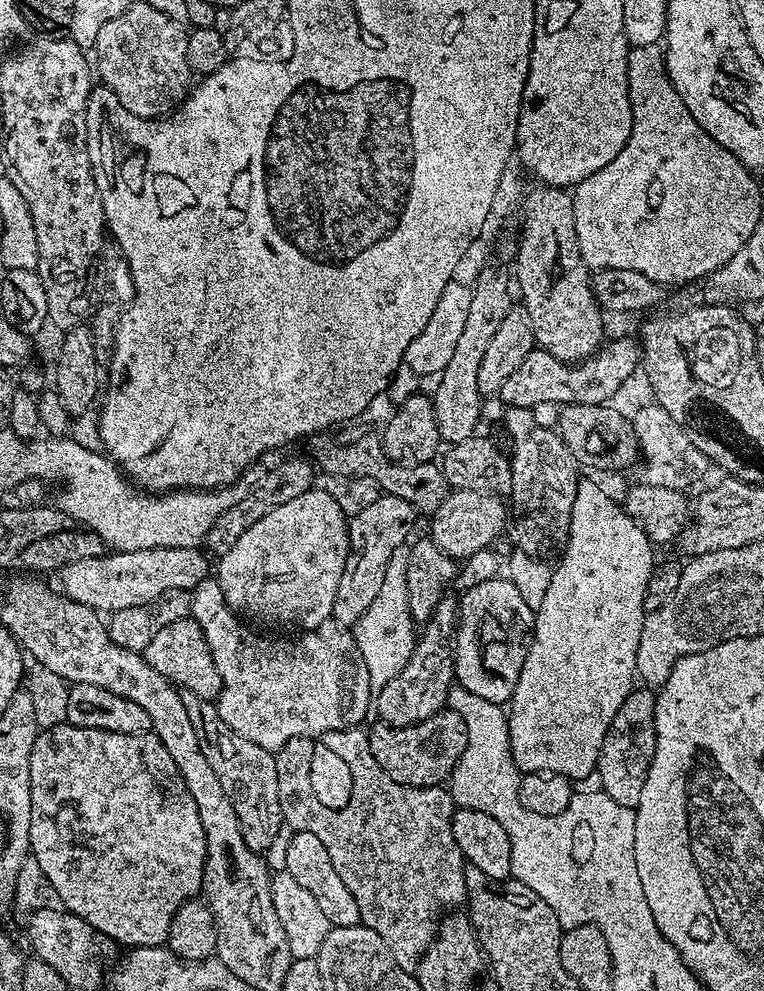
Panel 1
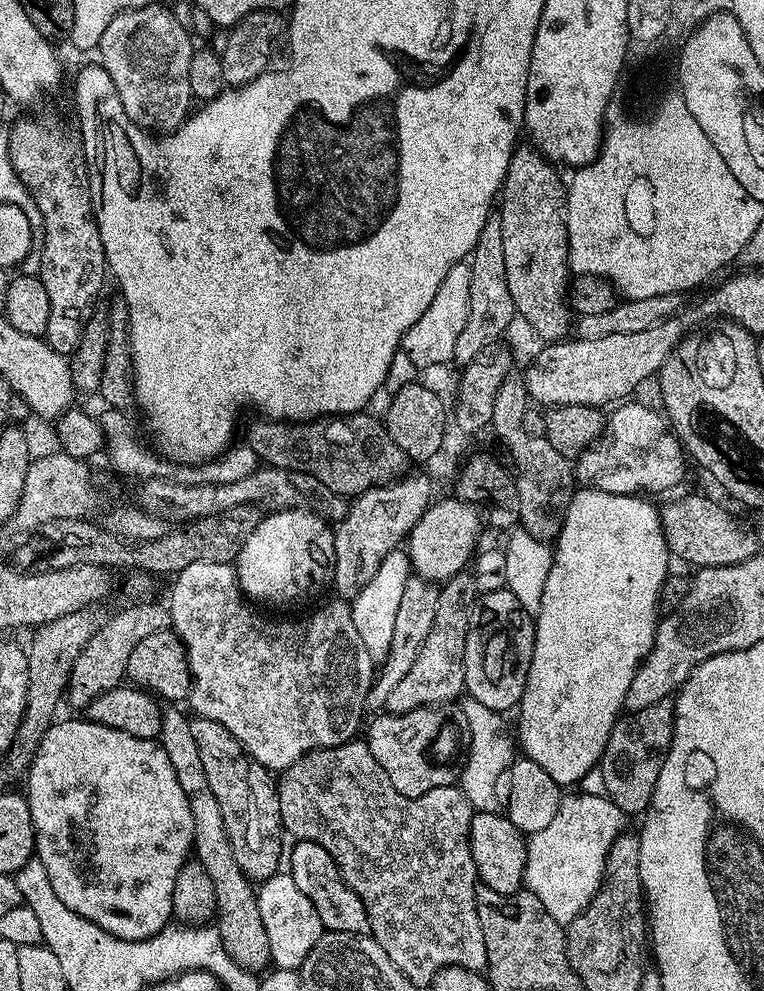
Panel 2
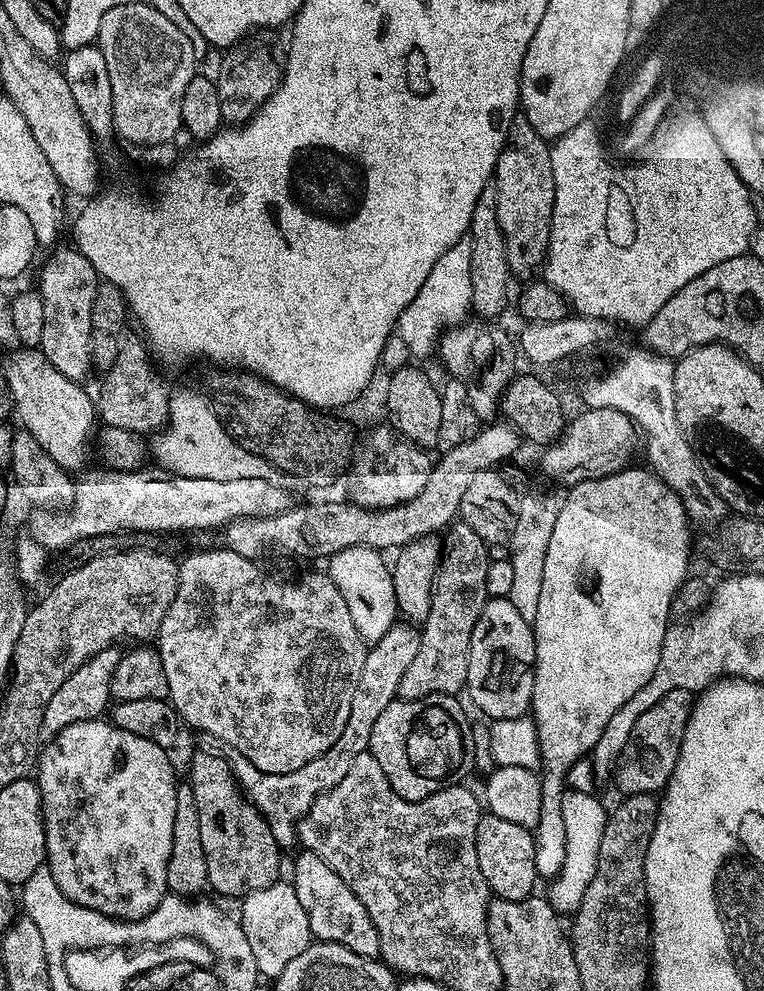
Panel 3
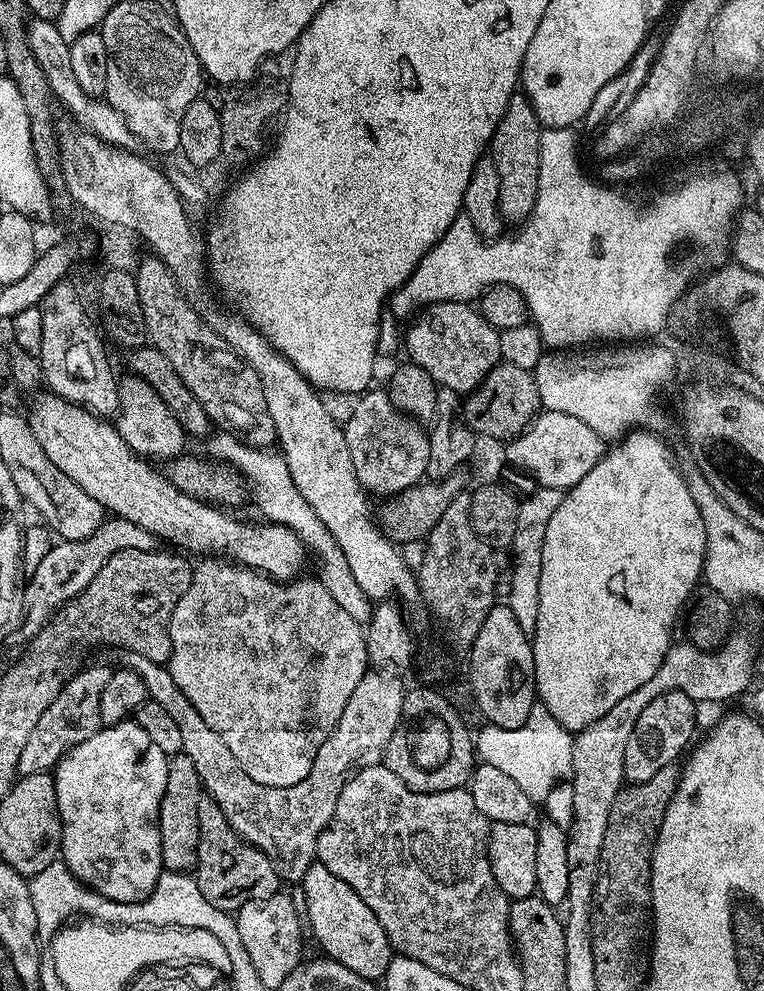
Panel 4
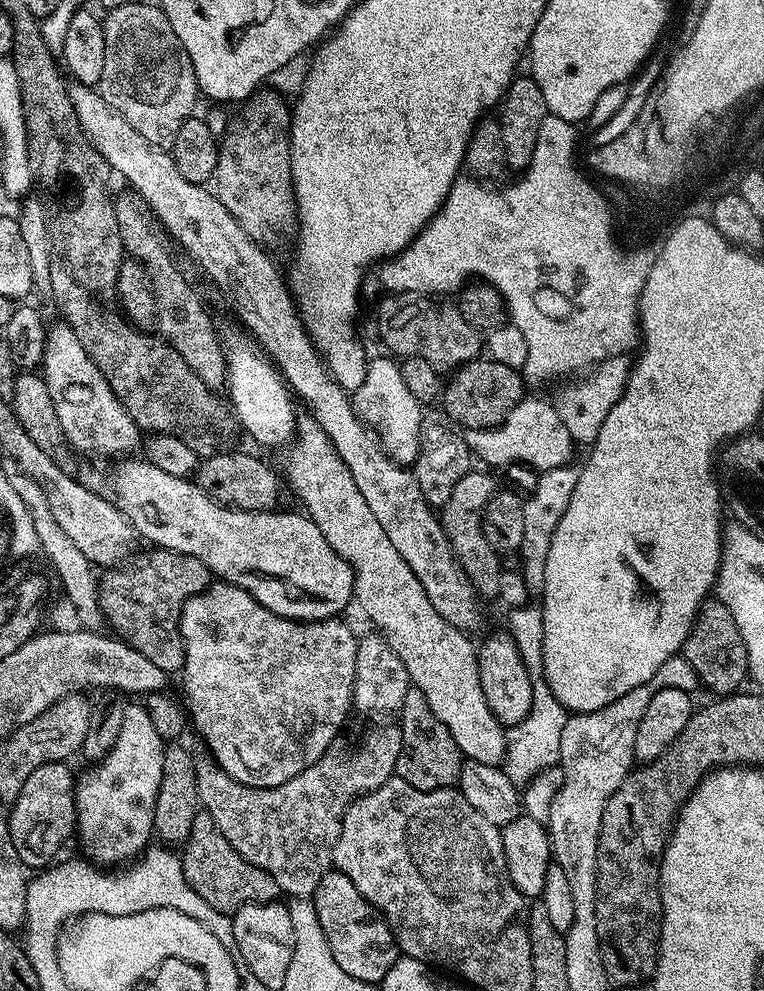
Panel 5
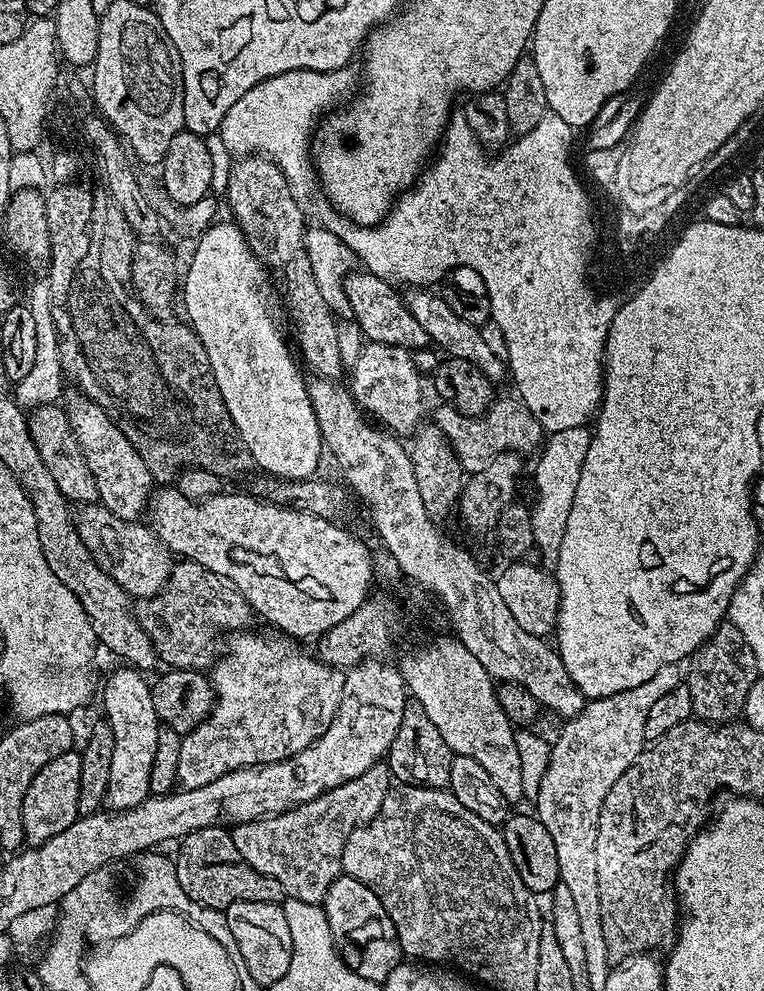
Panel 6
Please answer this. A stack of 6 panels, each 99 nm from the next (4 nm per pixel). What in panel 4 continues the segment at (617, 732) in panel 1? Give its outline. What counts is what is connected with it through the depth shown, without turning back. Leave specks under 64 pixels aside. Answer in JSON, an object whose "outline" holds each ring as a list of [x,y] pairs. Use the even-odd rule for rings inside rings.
{"outline":[[[667,692],[658,694],[658,698],[638,714],[638,722],[634,722],[630,743],[626,746],[624,779],[628,784],[649,781],[658,770],[676,764],[679,756],[689,751],[692,735],[696,732],[696,708],[697,701],[691,700],[687,692]]]}

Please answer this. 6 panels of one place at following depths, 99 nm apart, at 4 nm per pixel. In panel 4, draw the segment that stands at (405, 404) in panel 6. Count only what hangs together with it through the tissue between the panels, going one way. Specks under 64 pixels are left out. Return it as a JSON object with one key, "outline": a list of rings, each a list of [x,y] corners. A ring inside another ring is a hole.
{"outline":[[[369,390],[359,397],[360,400],[352,408],[348,421],[343,421],[342,427],[346,446],[350,446],[350,458],[354,462],[354,474],[364,491],[373,497],[395,498],[408,489],[418,485],[425,479],[430,458],[428,432],[417,421],[406,413],[389,398],[387,391]]]}

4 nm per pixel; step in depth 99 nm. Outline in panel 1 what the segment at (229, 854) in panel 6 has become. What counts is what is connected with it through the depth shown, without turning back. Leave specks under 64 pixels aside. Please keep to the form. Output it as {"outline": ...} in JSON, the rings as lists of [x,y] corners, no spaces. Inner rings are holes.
{"outline":[[[185,691],[180,692],[180,697],[186,706],[186,714],[190,714],[194,734],[198,734],[198,746],[202,754],[206,754],[206,762],[210,762],[210,770],[218,774],[218,782],[222,782],[222,790],[226,790],[226,798],[234,808],[246,846],[251,852],[264,854],[279,838],[284,824],[278,798],[276,756],[230,730],[230,726],[222,722],[212,700],[203,700],[201,696]]]}

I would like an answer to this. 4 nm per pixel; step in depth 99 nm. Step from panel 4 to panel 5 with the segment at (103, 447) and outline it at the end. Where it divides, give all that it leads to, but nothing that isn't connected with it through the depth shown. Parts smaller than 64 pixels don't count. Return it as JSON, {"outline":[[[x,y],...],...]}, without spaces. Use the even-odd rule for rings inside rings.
{"outline":[[[136,458],[121,459],[117,463],[120,465],[113,472],[88,472],[85,476],[82,476],[82,481],[86,487],[112,503],[126,517],[141,541],[149,540],[152,543],[149,545],[156,548],[165,548],[167,552],[181,552],[182,554],[190,554],[190,558],[198,558],[198,562],[206,565],[213,577],[219,578],[223,583],[233,584],[242,590],[246,590],[257,602],[262,606],[266,606],[266,610],[270,610],[282,618],[290,618],[291,620],[331,620],[339,617],[341,615],[340,611],[347,604],[351,605],[353,603],[354,593],[352,587],[354,586],[354,578],[352,577],[352,568],[337,554],[334,546],[330,546],[330,542],[326,542],[326,538],[322,538],[322,530],[318,530],[316,523],[307,514],[301,514],[299,511],[297,511],[298,513],[280,512],[281,510],[247,512],[246,510],[224,508],[218,502],[211,500],[189,477],[174,477],[173,474],[166,474],[166,471],[160,470],[158,466],[152,465],[145,458],[139,458],[139,460],[132,459]]]}

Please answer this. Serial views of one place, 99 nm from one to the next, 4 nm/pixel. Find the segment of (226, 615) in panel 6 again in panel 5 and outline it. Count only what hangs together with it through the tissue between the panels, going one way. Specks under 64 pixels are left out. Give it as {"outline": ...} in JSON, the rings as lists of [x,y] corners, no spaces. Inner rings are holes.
{"outline":[[[165,548],[148,551],[152,552],[146,553],[145,556],[137,555],[131,562],[122,563],[117,567],[109,567],[99,577],[100,609],[107,627],[119,639],[126,641],[131,648],[137,648],[139,652],[146,654],[146,658],[150,658],[150,662],[154,662],[158,670],[175,674],[184,667],[184,643],[180,633],[182,606],[191,596],[198,595],[208,587],[210,573],[206,565],[198,562],[198,558],[190,558],[190,554],[167,552]]]}

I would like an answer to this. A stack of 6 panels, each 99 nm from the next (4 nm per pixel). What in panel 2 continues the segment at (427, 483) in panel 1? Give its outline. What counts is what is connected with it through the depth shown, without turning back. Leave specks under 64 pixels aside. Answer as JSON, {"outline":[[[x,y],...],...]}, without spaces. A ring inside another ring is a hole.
{"outline":[[[353,412],[342,416],[299,422],[256,418],[256,421],[248,428],[246,444],[254,450],[254,454],[265,465],[273,468],[287,468],[290,471],[304,471],[318,478],[318,481],[322,482],[322,485],[326,486],[330,492],[335,492],[343,498],[355,498],[366,490],[401,479],[410,467],[407,454],[396,445],[394,438],[390,438],[387,427],[381,421],[379,424],[374,417],[368,415],[364,412]]]}

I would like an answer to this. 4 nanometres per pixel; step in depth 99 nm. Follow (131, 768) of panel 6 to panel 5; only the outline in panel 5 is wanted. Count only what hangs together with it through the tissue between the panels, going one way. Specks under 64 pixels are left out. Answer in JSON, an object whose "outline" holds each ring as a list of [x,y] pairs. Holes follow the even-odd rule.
{"outline":[[[132,702],[128,704],[122,730],[112,743],[110,754],[106,754],[104,760],[93,763],[89,772],[79,773],[76,782],[76,832],[84,847],[83,855],[91,863],[97,866],[120,866],[125,862],[135,861],[148,848],[154,836],[155,803],[162,781],[165,747],[166,742],[160,737],[158,730],[154,730],[154,722],[150,722],[150,714],[143,703]]]}

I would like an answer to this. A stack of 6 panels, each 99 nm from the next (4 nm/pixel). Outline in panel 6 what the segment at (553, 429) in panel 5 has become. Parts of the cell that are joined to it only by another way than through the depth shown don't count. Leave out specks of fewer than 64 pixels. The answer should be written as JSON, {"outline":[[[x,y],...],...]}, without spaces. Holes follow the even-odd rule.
{"outline":[[[497,399],[482,416],[462,414],[448,402],[439,405],[441,408],[436,412],[435,427],[439,428],[448,440],[465,473],[471,474],[482,470],[486,462],[490,462],[503,452],[525,454],[524,452],[530,451],[532,447],[535,449],[541,443],[542,429],[534,414],[530,414],[530,410],[526,410],[526,406],[521,404],[519,399],[511,399]]]}

